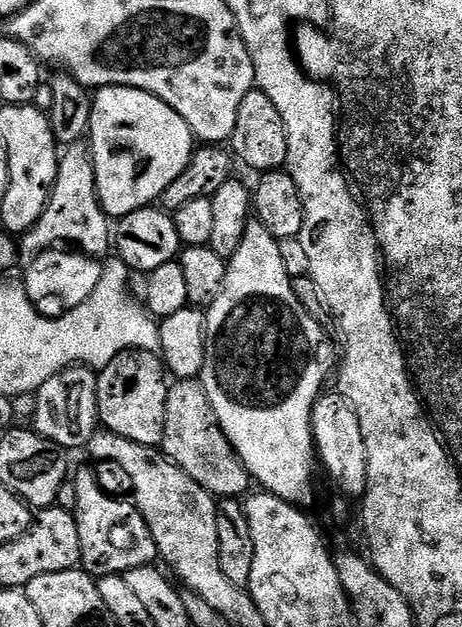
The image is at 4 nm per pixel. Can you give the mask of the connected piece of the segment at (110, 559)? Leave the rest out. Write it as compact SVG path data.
M89 470L79 471L72 481L77 497L75 517L81 545L80 565L86 574L123 576L131 568L148 566L158 557L155 540L132 501L124 502L121 498L112 498L111 495L104 494L96 476Z

